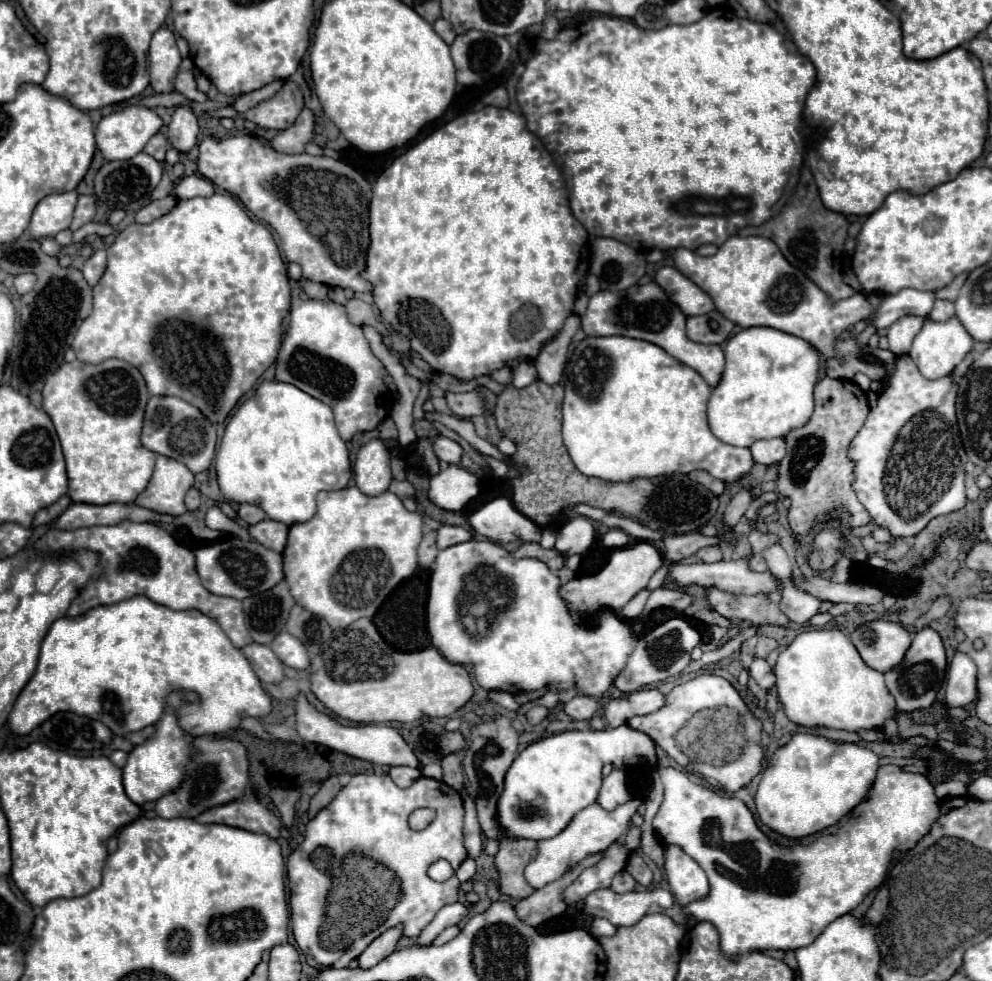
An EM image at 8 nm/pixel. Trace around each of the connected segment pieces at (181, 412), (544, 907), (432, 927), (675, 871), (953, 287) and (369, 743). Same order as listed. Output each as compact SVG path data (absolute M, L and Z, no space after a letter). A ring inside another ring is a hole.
M152 396L146 406L142 444L156 454L162 454L186 464L192 472L204 472L208 470L214 458L216 430L198 408L184 402L182 398Z
M592 854L592 856L586 856L582 862L578 862L574 868L570 868L562 878L546 884L544 888L536 890L532 896L520 900L514 904L514 910L518 914L518 918L528 924L528 926L538 926L554 916L560 916L564 914L566 910L562 910L562 890L566 886L570 886L578 874L588 868L588 866L594 866L602 856L600 854Z
M454 902L454 904L448 904L444 906L434 918L432 922L418 934L416 938L416 944L418 946L430 946L434 942L434 938L448 926L456 926L464 916L468 914L468 908L460 902Z
M664 846L664 872L680 904L704 898L710 890L704 870L680 846Z
M966 274L956 276L956 278L952 280L952 284L948 284L946 288L942 288L942 290L938 290L938 292L936 292L936 298L944 298L944 300L956 300L958 290L960 290L960 286L964 284L964 280L966 280Z
M302 692L296 696L294 702L296 702L296 730L298 730L298 734L304 740L328 746L332 750L356 756L360 760L368 760L372 764L384 764L384 766L420 766L418 758L410 750L410 746L402 740L402 736L398 734L398 730L394 730L392 726L386 726L386 724L340 724L338 720L335 720L328 714L318 712L306 700L306 696Z

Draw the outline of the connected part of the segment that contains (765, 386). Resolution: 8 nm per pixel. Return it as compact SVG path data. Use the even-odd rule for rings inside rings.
M746 328L734 334L724 348L726 366L718 386L708 400L708 424L712 434L732 446L752 446L762 438L784 438L790 430L804 426L814 410L812 390L818 382L818 352L802 338L774 328Z

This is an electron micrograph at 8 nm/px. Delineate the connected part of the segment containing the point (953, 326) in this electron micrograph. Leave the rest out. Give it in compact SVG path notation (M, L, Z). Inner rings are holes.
M956 316L946 322L930 322L930 318L928 318L912 342L910 356L916 362L916 366L924 378L936 380L936 378L950 374L962 362L962 358L972 350L972 344L974 344L972 336L966 332L966 328L958 322Z

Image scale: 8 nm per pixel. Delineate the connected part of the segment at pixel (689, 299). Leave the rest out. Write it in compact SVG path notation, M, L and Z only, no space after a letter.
M672 266L660 268L656 282L666 290L670 300L682 308L686 316L700 316L714 310L712 298Z

